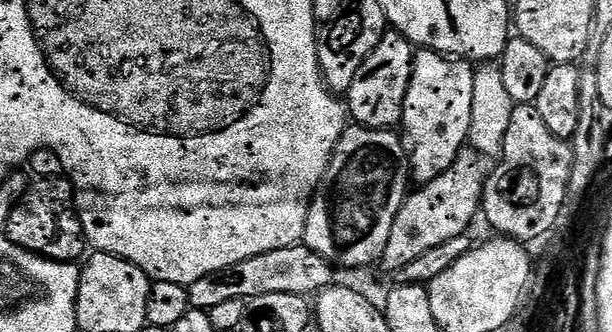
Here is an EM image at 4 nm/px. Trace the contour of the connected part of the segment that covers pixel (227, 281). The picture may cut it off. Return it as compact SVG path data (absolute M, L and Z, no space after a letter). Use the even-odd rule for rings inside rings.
M299 245L272 249L272 253L264 253L248 261L236 261L236 265L228 265L228 269L208 273L208 277L200 277L200 281L189 283L190 305L193 310L210 312L224 301L248 301L252 297L264 297L264 293L292 293L314 297L325 287L335 286L334 274L334 264L317 255L310 247Z

